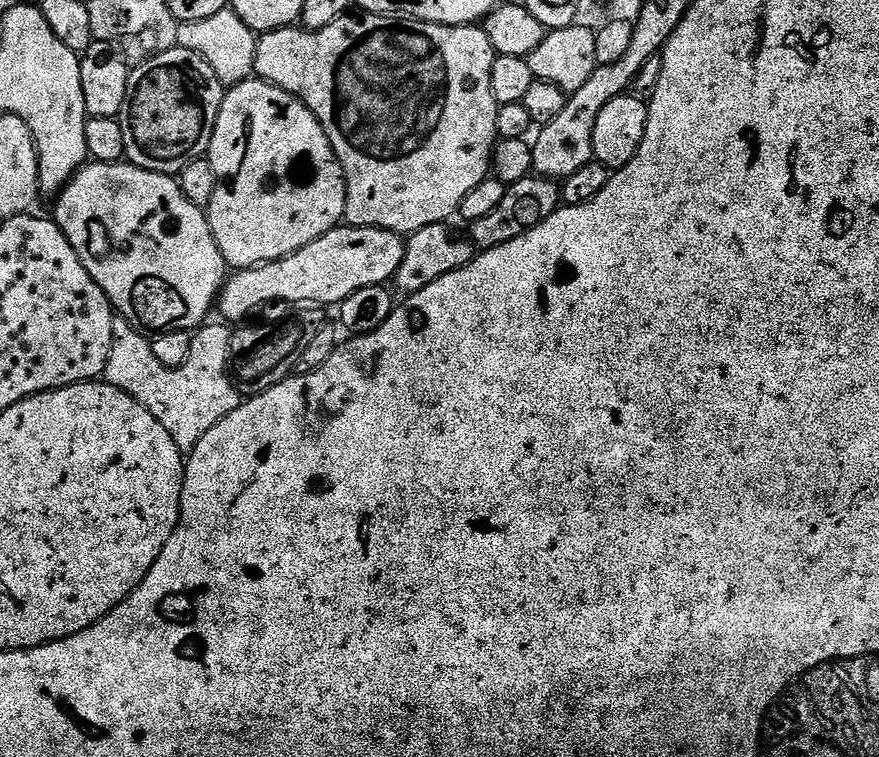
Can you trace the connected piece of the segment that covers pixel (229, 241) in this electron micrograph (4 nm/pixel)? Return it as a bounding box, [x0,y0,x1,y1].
[206,78,346,269]

